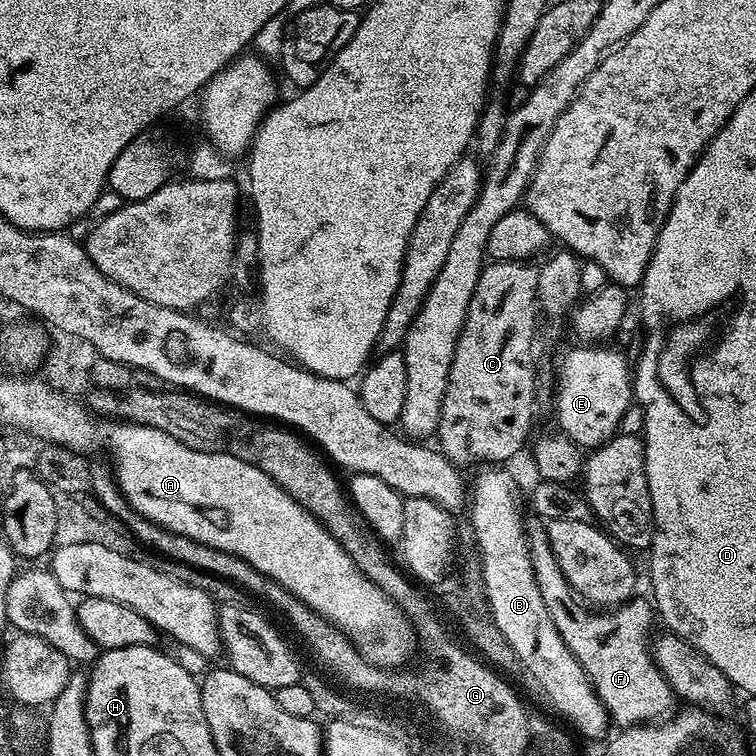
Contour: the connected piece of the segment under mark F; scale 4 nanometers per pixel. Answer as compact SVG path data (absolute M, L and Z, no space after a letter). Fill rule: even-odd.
M540 518L529 519L526 531L530 562L534 566L534 578L538 582L538 590L542 590L542 602L546 602L546 610L550 610L550 618L554 626L558 634L562 634L562 642L568 647L570 654L578 658L578 662L592 684L592 689L596 691L602 706L608 711L609 721L617 729L623 730L635 728L638 724L660 722L671 717L674 712L672 703L676 704L678 699L668 685L667 678L660 672L660 667L656 665L656 657L652 655L650 647L650 637L653 635L652 616L654 620L653 601L648 598L645 600L633 598L627 604L619 605L611 610L589 610L572 591L572 587L568 585L562 574L562 566L558 566L558 558L554 558L554 550L548 541L545 521Z

